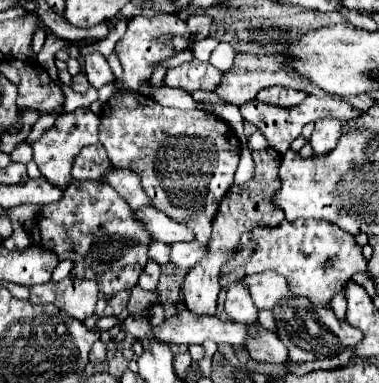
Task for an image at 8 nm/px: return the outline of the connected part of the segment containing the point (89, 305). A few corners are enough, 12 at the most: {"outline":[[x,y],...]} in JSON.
{"outline":[[66,276],[30,287],[32,304],[64,304],[86,320],[98,302],[98,284]]}

